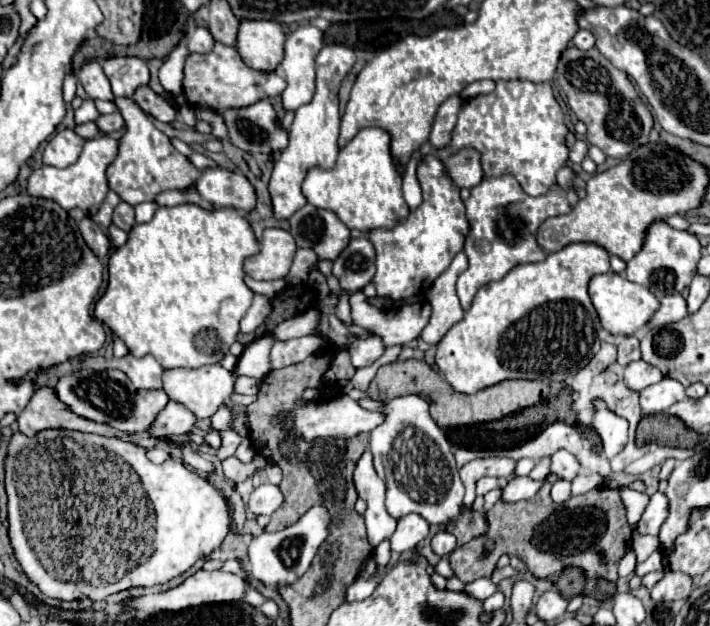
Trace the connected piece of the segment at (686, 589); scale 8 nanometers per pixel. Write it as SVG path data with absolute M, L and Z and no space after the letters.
M666 572L664 578L650 590L652 600L668 602L668 600L686 600L692 592L692 578L680 576L680 572Z

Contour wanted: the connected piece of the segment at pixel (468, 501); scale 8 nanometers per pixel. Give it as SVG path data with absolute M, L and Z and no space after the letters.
M478 458L470 460L460 468L460 478L466 486L464 506L470 508L476 498L476 482L484 476L504 476L508 478L514 472L514 462L508 458Z

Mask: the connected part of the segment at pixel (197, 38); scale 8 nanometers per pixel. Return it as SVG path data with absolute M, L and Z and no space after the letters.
M196 28L190 32L188 36L188 50L196 52L196 54L208 54L214 48L214 38L210 34L208 28Z

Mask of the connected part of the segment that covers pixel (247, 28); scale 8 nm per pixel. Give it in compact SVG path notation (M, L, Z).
M240 20L236 50L254 70L274 72L284 60L282 26L270 20Z

